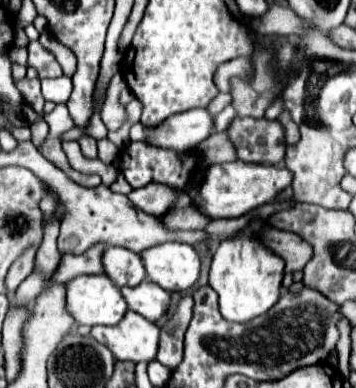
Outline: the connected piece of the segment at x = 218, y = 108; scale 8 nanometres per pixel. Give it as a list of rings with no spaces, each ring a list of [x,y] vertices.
[[[218,94],[212,102],[210,102],[210,106],[208,106],[208,110],[216,116],[218,112],[222,112],[226,106],[230,104],[230,94]]]

